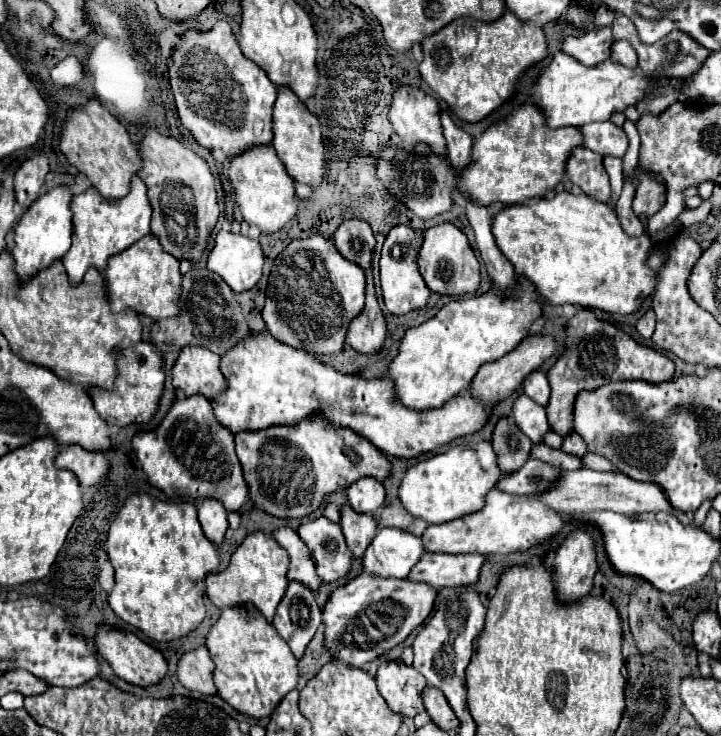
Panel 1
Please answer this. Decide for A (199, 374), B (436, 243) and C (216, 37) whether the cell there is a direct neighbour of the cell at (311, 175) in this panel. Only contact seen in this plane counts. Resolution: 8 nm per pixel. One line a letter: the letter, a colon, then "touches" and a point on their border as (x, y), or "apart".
A: apart
B: apart
C: touches (272, 116)

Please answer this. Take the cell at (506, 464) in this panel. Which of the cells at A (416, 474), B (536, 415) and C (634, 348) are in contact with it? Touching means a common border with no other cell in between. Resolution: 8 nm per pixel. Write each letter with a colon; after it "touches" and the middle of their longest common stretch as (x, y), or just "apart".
A: touches (496, 458)
B: touches (522, 432)
C: apart

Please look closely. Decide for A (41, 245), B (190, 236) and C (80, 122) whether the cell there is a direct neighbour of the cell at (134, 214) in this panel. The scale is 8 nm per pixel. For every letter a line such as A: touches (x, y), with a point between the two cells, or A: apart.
A: touches (71, 228)
B: touches (148, 200)
C: touches (114, 198)

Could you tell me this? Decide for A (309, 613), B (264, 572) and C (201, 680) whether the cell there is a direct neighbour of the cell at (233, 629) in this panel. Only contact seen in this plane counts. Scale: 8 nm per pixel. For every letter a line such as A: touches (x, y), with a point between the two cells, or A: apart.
A: touches (284, 640)
B: touches (252, 608)
C: touches (214, 669)

